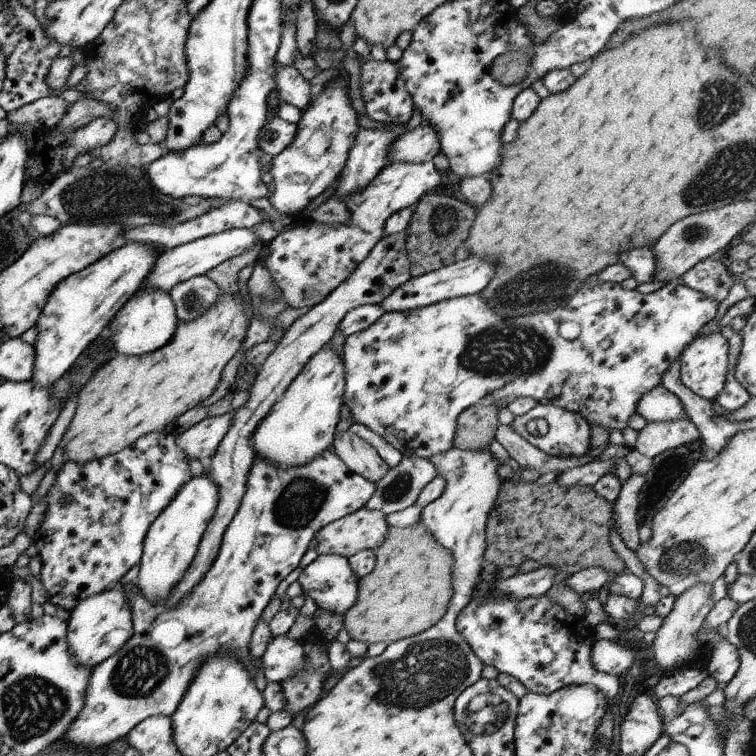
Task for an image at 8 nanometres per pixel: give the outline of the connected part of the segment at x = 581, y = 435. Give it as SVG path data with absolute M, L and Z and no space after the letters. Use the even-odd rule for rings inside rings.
M537 404L530 412L524 416L515 416L511 427L522 437L524 440L530 442L536 448L542 450L546 454L555 457L579 457L584 456L588 452L590 429L589 424L578 413L554 406L554 404ZM534 419L544 419L548 424L548 432L543 437L534 437L527 430L527 423Z

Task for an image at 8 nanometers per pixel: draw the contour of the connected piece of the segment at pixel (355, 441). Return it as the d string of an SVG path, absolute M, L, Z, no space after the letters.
M349 430L336 431L332 445L338 458L348 466L348 470L364 476L373 483L386 476L389 468L376 449L365 439Z

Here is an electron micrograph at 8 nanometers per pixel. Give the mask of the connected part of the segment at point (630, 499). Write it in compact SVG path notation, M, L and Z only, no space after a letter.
M632 473L622 485L618 500L613 503L613 519L616 532L625 545L633 551L638 550L638 493L644 486L645 475Z

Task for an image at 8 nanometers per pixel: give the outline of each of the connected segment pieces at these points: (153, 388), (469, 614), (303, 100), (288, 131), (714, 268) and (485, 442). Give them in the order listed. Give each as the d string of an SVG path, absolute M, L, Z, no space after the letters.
M221 293L220 298L214 302L214 306L208 308L206 314L192 322L180 322L174 332L174 338L164 348L137 357L116 354L92 374L92 378L82 386L76 396L76 412L58 444L58 448L62 448L68 456L65 458L66 462L86 464L89 460L112 456L132 446L144 434L162 432L172 426L182 414L198 406L214 393L224 366L240 350L248 327L248 318L244 314L244 298L240 294Z
M547 594L538 598L526 598L526 600L498 598L498 600L478 602L472 599L458 614L456 628L466 639L474 654L482 661L483 666L495 666L499 672L514 676L527 692L547 695L568 686L592 684L600 692L604 692L609 702L618 694L618 688L620 688L618 677L600 672L592 666L590 656L596 641L594 629L588 628L582 617L566 612L560 604L554 604L554 600L548 598Z
M274 60L274 66L276 66L276 90L282 102L292 104L301 111L310 108L315 88L308 85L308 81L300 75L294 65L282 66L278 60Z
M279 117L266 122L258 134L258 146L262 153L273 157L282 152L296 134L296 123L289 123Z
M706 258L698 262L684 276L684 285L702 292L708 298L714 298L720 303L730 292L735 277L731 274L721 260Z
M487 395L470 408L464 409L456 425L453 448L486 451L500 426L496 398Z

